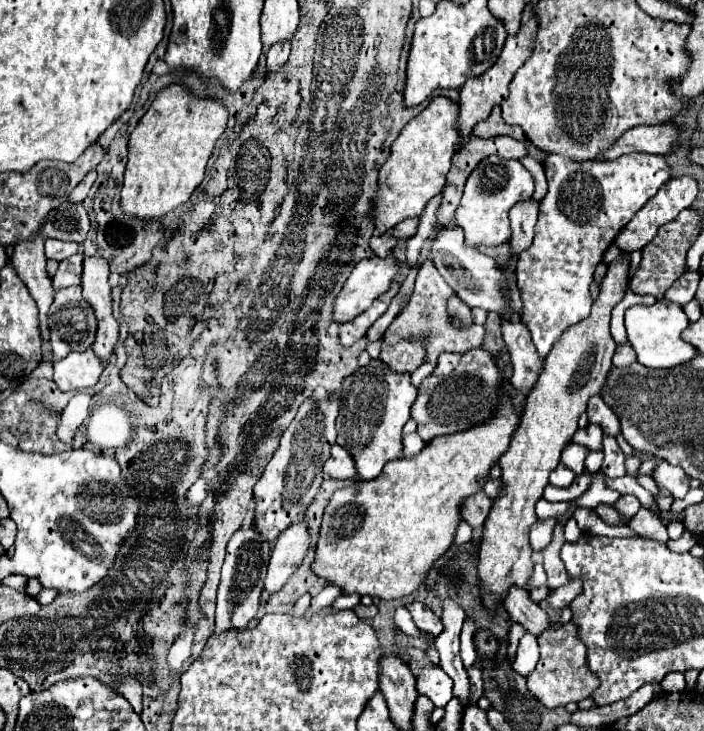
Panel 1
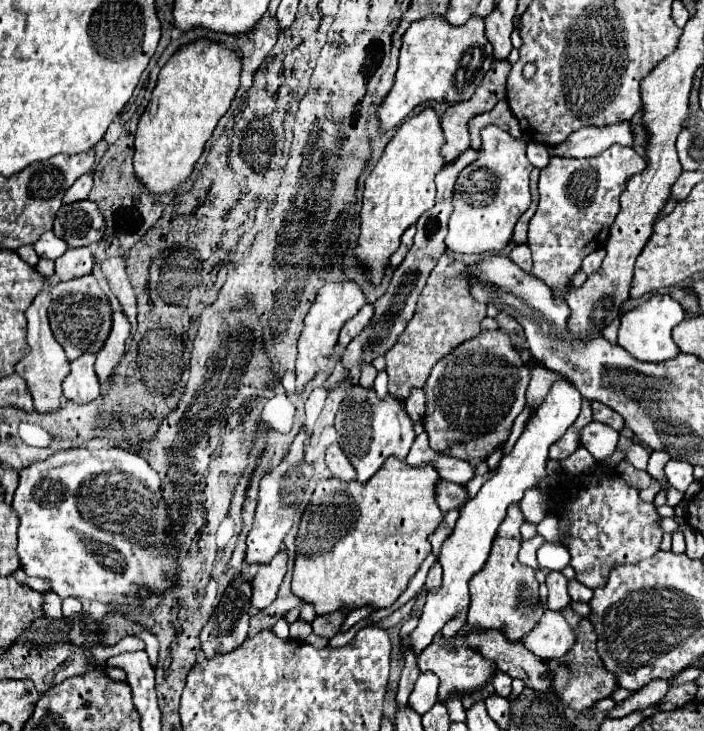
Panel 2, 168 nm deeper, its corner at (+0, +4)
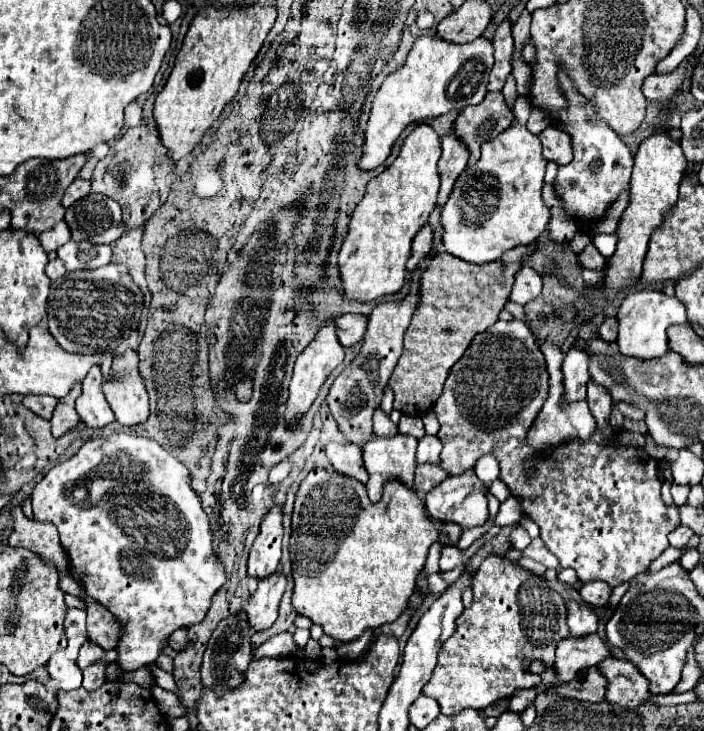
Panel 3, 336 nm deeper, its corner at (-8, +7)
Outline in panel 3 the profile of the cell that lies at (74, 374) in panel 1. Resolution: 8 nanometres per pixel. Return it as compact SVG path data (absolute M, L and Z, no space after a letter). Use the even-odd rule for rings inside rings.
M96 366L86 374L82 382L82 394L76 400L76 412L80 420L90 428L102 428L114 420L114 414L102 394L102 374Z

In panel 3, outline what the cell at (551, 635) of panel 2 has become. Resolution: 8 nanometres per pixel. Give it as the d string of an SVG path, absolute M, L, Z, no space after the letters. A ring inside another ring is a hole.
M586 634L584 638L562 638L556 644L556 662L554 668L558 672L560 682L568 682L580 672L584 666L596 666L610 654L608 646L600 640L598 634Z

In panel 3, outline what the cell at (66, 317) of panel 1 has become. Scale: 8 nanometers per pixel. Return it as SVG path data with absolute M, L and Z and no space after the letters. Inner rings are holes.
M110 262L98 270L68 272L62 280L54 282L48 298L48 330L60 342L60 346L72 354L104 354L116 352L116 348L128 340L130 332L138 328L142 316L142 292L132 282L124 264Z

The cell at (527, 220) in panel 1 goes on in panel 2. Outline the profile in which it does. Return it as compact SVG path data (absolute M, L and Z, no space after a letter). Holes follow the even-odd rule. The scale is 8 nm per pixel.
M516 245L510 253L510 259L528 275L532 275L532 255L530 255L530 249L528 245Z

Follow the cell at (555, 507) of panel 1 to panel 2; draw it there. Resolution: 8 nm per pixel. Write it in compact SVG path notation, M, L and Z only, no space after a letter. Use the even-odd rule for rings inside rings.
M530 489L530 493L524 495L524 499L520 501L520 509L524 513L524 521L532 523L532 525L538 525L548 513L546 501L548 501L548 495L544 495L538 489Z

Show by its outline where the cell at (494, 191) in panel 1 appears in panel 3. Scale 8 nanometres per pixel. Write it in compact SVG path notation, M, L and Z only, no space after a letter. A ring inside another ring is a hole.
M520 96L514 104L514 124L500 132L496 138L484 142L482 156L474 166L468 166L460 178L456 180L456 186L448 198L448 202L442 208L442 224L444 224L444 242L446 252L452 256L458 256L466 262L484 264L492 262L502 256L502 252L514 248L514 246L526 246L536 242L536 238L546 230L548 224L548 210L542 204L542 184L544 184L544 170L548 160L542 156L542 144L540 138L526 128L526 120L530 116L530 102L526 96Z

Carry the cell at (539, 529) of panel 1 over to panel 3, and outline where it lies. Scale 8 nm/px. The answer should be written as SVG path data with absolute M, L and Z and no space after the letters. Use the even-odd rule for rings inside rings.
M516 526L516 528L512 530L512 534L510 534L510 544L512 544L512 548L516 548L516 550L524 550L524 548L530 544L528 532L526 532L522 526Z

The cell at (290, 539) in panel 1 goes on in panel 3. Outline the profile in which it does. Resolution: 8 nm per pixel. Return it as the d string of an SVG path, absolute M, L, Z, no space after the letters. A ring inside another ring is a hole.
M282 572L272 574L272 578L262 578L254 596L250 596L244 608L254 630L270 628L278 618L278 604L286 590L286 576Z

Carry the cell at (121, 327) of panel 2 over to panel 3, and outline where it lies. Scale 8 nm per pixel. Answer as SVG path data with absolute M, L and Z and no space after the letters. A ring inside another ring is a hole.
M126 348L116 358L116 378L102 382L104 396L122 426L134 426L148 418L148 394L138 374L138 354Z

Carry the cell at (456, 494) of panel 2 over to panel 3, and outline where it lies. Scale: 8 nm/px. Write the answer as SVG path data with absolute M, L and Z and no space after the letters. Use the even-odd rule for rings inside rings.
M420 464L420 466L416 466L414 486L416 486L418 494L424 496L432 488L436 488L440 482L444 482L444 478L448 478L448 472L440 470L438 464Z

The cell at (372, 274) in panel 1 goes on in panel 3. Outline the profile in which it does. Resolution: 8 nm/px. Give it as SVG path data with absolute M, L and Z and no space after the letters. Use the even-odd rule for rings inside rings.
M326 320L316 338L306 346L306 350L298 356L294 364L294 376L290 382L290 398L288 398L288 412L284 414L288 426L296 428L296 420L310 408L310 404L316 400L320 386L326 382L330 372L344 360L344 346L340 346L340 340L336 338L336 324L334 320Z

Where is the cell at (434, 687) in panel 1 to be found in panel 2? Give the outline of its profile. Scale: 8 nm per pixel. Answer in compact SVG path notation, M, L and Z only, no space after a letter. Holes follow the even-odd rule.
M420 673L416 687L410 693L408 707L414 709L418 715L424 715L436 703L436 689L438 689L436 677L432 677L432 673Z

